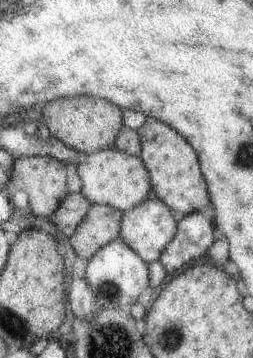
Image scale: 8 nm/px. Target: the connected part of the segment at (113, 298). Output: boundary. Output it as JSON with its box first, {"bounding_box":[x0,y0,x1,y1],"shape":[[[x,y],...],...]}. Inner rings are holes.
{"bounding_box":[85,239,149,310],"shape":[[[120,239],[100,248],[85,267],[85,282],[91,287],[99,307],[128,310],[149,287],[149,267]]]}

